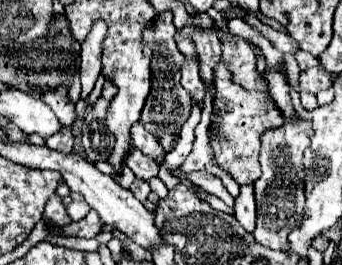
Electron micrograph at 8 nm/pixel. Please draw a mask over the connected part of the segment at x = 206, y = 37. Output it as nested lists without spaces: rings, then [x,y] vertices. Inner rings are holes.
[[[204,29],[200,33],[194,33],[194,45],[200,57],[200,75],[204,83],[212,89],[212,95],[216,93],[214,85],[214,67],[218,61],[222,61],[222,43],[218,41],[216,35],[212,35],[212,29]]]

